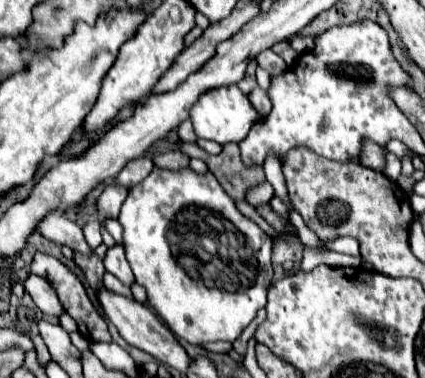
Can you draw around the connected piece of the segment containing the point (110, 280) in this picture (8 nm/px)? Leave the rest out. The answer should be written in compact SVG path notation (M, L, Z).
M104 273L104 287L114 289L114 293L126 293L126 297L132 297L132 291L128 287L124 287L112 273Z

